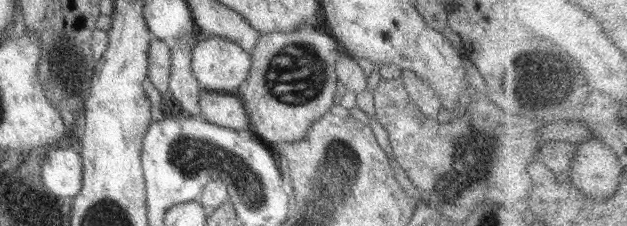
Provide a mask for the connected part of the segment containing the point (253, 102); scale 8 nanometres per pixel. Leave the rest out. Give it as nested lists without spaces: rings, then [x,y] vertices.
[[[303,26],[290,33],[265,33],[257,39],[255,50],[251,55],[250,74],[239,88],[238,94],[203,91],[199,93],[199,106],[202,119],[211,124],[230,130],[253,128],[254,136],[267,140],[269,145],[278,148],[288,142],[299,142],[304,139],[314,122],[325,113],[330,112],[331,105],[338,101],[341,84],[335,72],[337,57],[340,54],[339,43],[325,32],[304,28]]]

